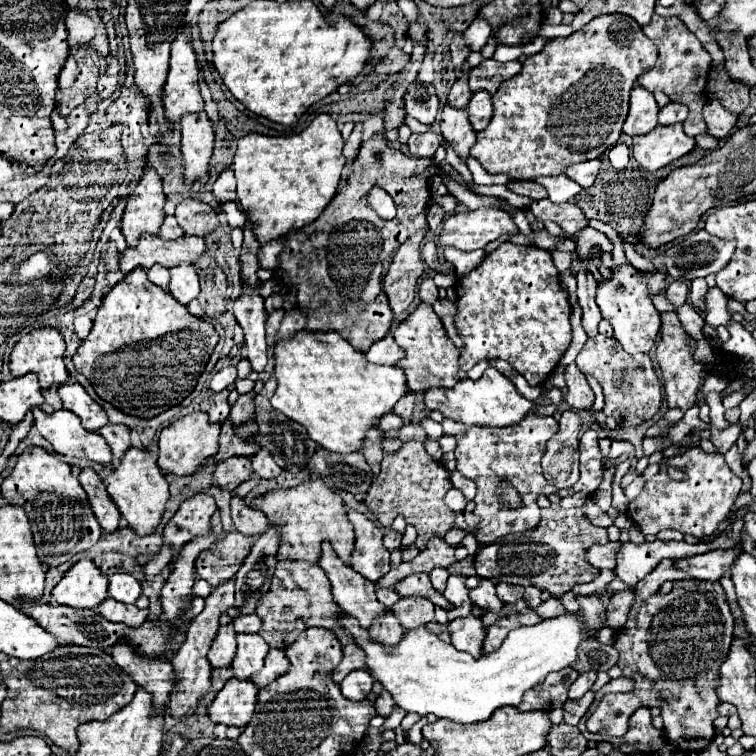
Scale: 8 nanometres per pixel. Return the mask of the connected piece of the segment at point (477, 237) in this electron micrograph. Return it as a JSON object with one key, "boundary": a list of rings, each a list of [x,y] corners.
{"boundary":[[[499,208],[461,210],[443,222],[443,232],[437,238],[437,246],[477,250],[485,248],[503,234],[517,234],[517,226],[509,212]]]}

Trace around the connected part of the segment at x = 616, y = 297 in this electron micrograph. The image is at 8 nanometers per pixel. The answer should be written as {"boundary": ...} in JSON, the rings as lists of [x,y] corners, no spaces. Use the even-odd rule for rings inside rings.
{"boundary":[[[631,264],[613,266],[611,280],[601,280],[597,286],[597,306],[601,308],[603,318],[613,326],[615,338],[629,354],[649,352],[661,330],[661,314],[653,306],[653,296],[665,290],[665,274],[663,272],[641,272]]]}

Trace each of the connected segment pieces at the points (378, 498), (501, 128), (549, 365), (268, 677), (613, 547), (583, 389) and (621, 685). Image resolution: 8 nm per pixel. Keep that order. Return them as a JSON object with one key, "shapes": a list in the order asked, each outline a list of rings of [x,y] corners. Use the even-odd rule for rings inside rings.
{"shapes":[[[[405,442],[399,452],[385,454],[381,462],[381,474],[375,478],[371,488],[365,494],[365,504],[373,512],[373,516],[383,524],[389,526],[389,508],[395,514],[403,514],[409,524],[417,528],[417,548],[423,550],[431,536],[443,538],[453,524],[453,510],[443,504],[443,496],[451,486],[449,480],[451,472],[437,460],[433,460],[423,444],[419,442]],[[389,484],[393,484],[389,488]]],[[[623,14],[595,16],[589,24],[583,26],[583,30],[577,30],[571,36],[565,36],[565,38],[553,38],[553,40],[549,40],[543,46],[541,52],[537,52],[533,56],[527,56],[527,60],[523,62],[523,70],[517,76],[513,76],[511,80],[505,80],[499,86],[499,92],[495,92],[495,96],[493,96],[493,108],[495,108],[493,118],[491,118],[489,126],[483,132],[477,132],[477,142],[471,148],[471,156],[477,158],[481,162],[481,166],[489,174],[505,174],[511,180],[533,180],[537,176],[557,176],[557,174],[563,174],[571,164],[603,156],[603,152],[609,150],[611,146],[615,146],[617,140],[619,140],[621,126],[623,126],[625,116],[629,112],[629,90],[635,86],[635,80],[639,78],[639,74],[643,74],[645,70],[649,70],[655,64],[655,60],[657,60],[657,48],[655,48],[655,44],[643,34],[641,26],[635,24],[635,20],[631,20],[631,16],[623,16]],[[561,142],[581,142],[581,152],[569,150],[569,148],[561,146]]],[[[503,242],[457,286],[455,326],[465,346],[459,366],[469,372],[479,360],[507,360],[531,386],[541,386],[571,342],[571,304],[559,284],[551,252]]],[[[271,648],[267,658],[265,658],[265,666],[259,674],[251,676],[251,682],[255,682],[255,686],[263,688],[267,684],[271,684],[277,676],[281,676],[283,672],[287,672],[287,668],[291,666],[291,662],[287,660],[285,652],[283,650],[277,650],[277,648]]],[[[607,542],[607,544],[593,544],[587,550],[587,562],[599,570],[615,568],[615,554],[621,548],[621,542]]],[[[569,364],[565,368],[565,380],[567,380],[565,402],[573,410],[589,410],[595,396],[593,396],[593,390],[591,390],[585,374],[577,368],[577,364]]],[[[617,678],[617,680],[611,680],[609,684],[605,684],[599,692],[597,692],[597,700],[605,694],[605,692],[627,692],[627,690],[631,690],[633,688],[633,682],[629,680],[629,678]]]]}

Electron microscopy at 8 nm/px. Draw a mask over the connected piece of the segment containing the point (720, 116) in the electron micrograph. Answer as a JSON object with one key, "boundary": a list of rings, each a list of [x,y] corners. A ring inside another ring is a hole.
{"boundary":[[[709,98],[705,108],[703,108],[703,118],[707,122],[707,130],[711,136],[723,140],[729,136],[729,132],[735,128],[737,124],[737,114],[735,112],[729,112],[721,100],[717,98]]]}

